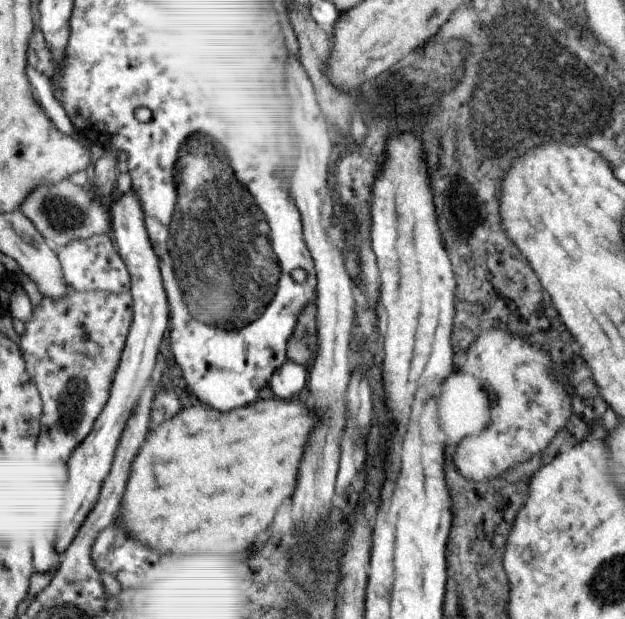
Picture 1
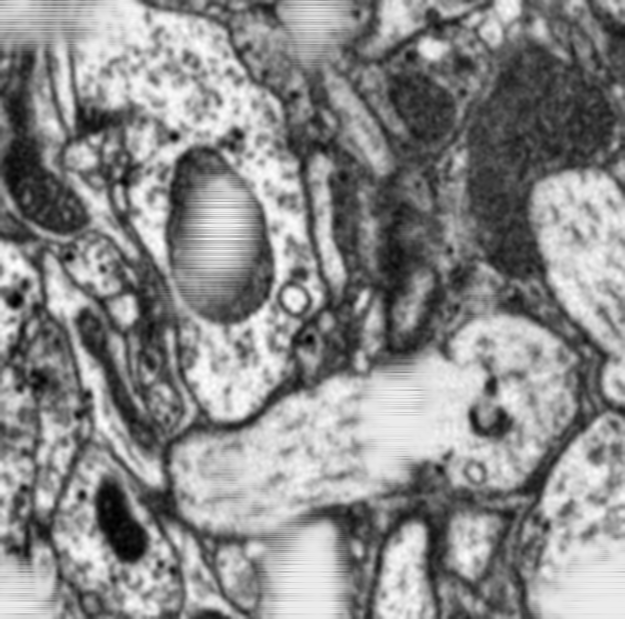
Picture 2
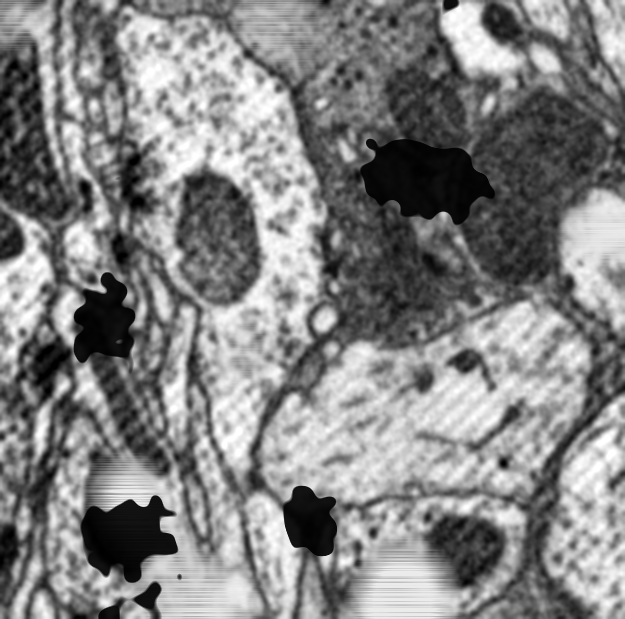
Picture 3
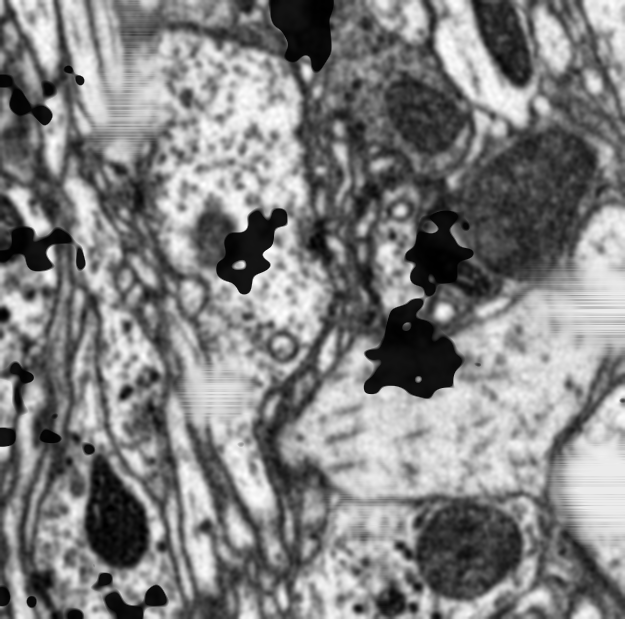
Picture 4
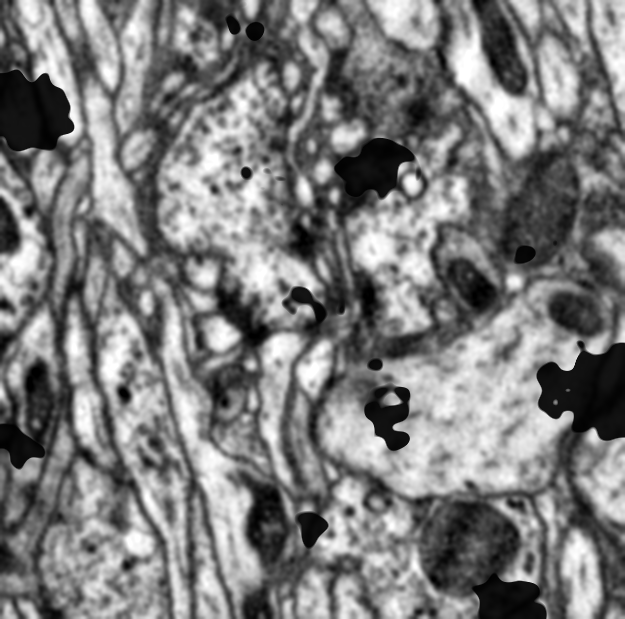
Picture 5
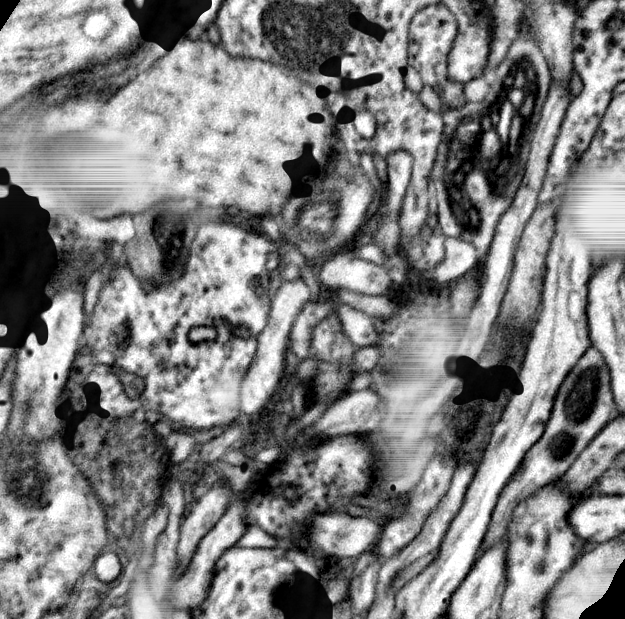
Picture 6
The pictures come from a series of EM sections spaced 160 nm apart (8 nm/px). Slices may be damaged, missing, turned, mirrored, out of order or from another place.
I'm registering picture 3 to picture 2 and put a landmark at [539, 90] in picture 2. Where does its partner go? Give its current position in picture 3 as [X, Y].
[539, 90]

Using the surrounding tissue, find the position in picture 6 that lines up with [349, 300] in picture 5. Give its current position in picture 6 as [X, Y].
[277, 298]

